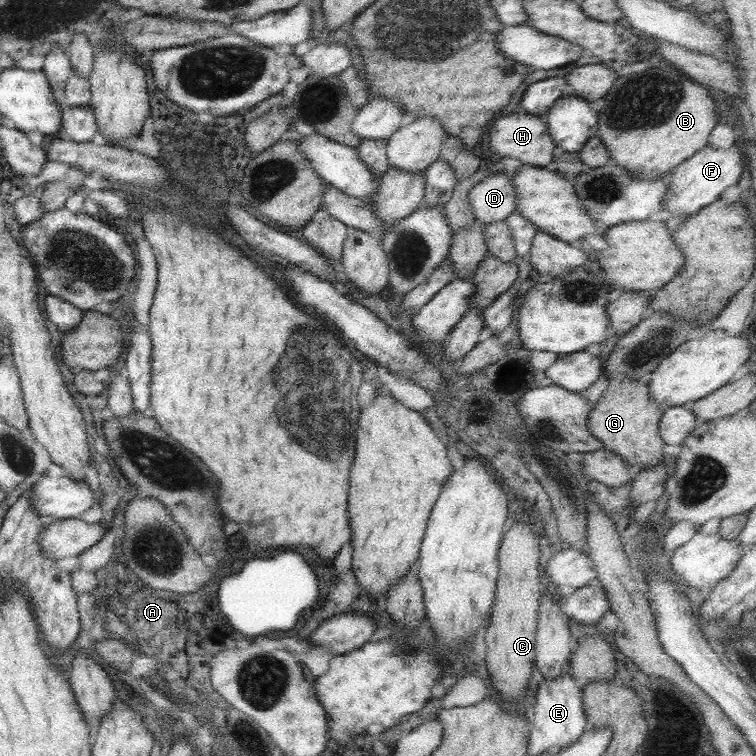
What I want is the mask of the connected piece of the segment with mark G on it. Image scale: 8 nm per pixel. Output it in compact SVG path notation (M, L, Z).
M613 376L608 379L605 390L587 414L587 427L589 433L601 443L601 448L615 453L629 465L633 478L639 471L655 466L662 460L664 442L659 438L658 431L661 414L657 403L649 397L646 378Z

